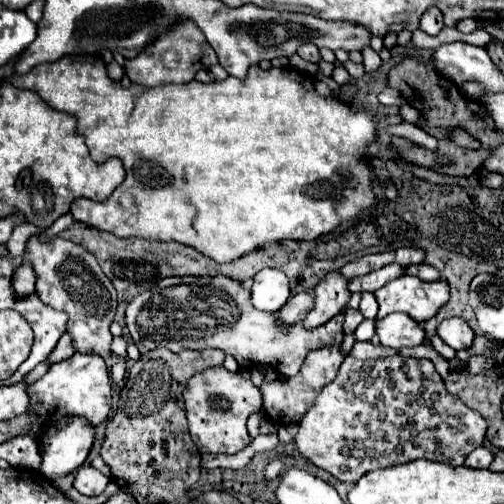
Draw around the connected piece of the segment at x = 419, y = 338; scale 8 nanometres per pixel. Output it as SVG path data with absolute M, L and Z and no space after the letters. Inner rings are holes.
M391 313L385 319L377 319L377 333L383 347L417 347L425 341L423 327L405 313Z

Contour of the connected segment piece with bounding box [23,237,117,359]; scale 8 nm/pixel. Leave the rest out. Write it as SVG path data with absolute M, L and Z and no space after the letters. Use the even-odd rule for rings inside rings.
M31 237L27 241L25 247L25 255L23 261L29 261L37 273L37 293L41 297L41 301L45 301L45 305L51 305L53 309L59 311L67 311L69 313L69 325L67 325L67 333L71 333L75 337L75 347L79 353L99 353L103 359L111 357L111 331L109 325L113 323L115 311L117 311L117 293L113 283L103 275L97 259L87 253L85 249L73 245L67 239L59 239L59 237L51 237L51 239L37 239Z

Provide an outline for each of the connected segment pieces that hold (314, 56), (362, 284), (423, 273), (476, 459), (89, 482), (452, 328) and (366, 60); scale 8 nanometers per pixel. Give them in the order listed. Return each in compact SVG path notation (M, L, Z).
M305 43L305 45L301 45L301 47L297 49L297 53L299 53L305 61L311 61L311 63L321 63L321 53L319 53L319 49L317 49L315 45Z
M389 263L373 273L367 273L363 277L355 277L353 281L349 281L349 291L351 293L355 293L355 291L361 291L361 293L371 291L373 293L373 291L381 289L383 285L387 285L389 281L393 281L395 277L399 277L401 273L403 273L403 269L399 263Z
M427 263L409 265L409 267L405 267L405 273L407 273L407 275L415 275L415 277L419 277L419 279L423 279L423 281L437 281L437 279L441 279L441 275L437 273L437 269L433 269L433 267L427 265Z
M479 447L477 451L473 451L469 457L467 457L467 461L465 461L465 465L467 467L473 467L473 469L487 469L489 465L491 465L491 461L493 461L493 453L491 453L491 449L487 449L487 447Z
M83 465L83 467L79 467L77 473L75 473L73 487L75 487L79 493L91 497L91 495L103 493L103 489L107 487L107 483L109 483L109 479L107 479L101 471L93 469L91 465Z
M451 317L451 319L445 319L439 329L437 329L437 335L449 345L453 347L455 351L461 351L461 349L469 349L473 345L473 339L475 339L475 331L469 327L469 323L461 317Z
M365 47L361 53L363 53L363 67L365 67L365 71L375 71L381 65L381 57L371 47Z

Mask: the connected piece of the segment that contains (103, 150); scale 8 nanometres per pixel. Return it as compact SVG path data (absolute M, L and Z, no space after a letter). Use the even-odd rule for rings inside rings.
M65 55L53 63L41 63L35 65L29 73L25 75L13 75L7 81L15 87L37 91L37 95L55 111L63 111L67 115L73 115L77 119L77 131L79 135L85 137L85 143L89 147L91 159L101 165L111 157L117 157L123 161L123 167L127 171L125 181L113 191L113 195L107 201L91 201L91 199L75 199L71 203L71 215L75 221L81 221L89 227L95 227L99 231L109 231L117 237L141 237L141 239L155 239L155 241L177 241L183 245L189 245L197 249L199 253L211 257L217 263L229 263L235 261L241 255L247 255L261 247L263 243L271 241L285 241L285 239L295 239L295 241L313 241L323 233L333 231L339 223L353 219L359 215L363 209L369 209L375 205L375 195L373 195L373 169L365 161L365 151L367 147L377 139L377 121L373 115L357 111L351 113L351 109L337 99L331 97L321 97L315 93L313 79L305 77L303 73L289 71L289 69L267 69L263 71L259 65L251 65L247 71L245 81L241 83L235 77L227 77L229 81L213 81L213 83L199 83L191 81L185 85L159 85L159 87L143 87L143 85L131 85L129 89L123 89L121 83L111 81L103 61L97 55ZM123 194L132 195L135 207L131 211L124 209L120 203Z

